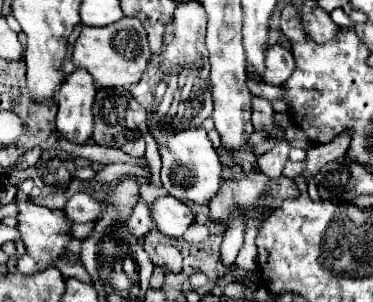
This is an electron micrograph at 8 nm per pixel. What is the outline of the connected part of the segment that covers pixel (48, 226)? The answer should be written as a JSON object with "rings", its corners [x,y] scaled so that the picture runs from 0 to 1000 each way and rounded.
{"rings":[[[43,636],[43,669],[54,675],[54,702],[48,702],[48,762],[59,775],[59,795],[70,808],[70,834],[75,848],[86,848],[97,861],[102,881],[123,887],[139,881],[139,868],[182,848],[182,801],[193,795],[188,781],[188,755],[193,735],[177,728],[177,702],[166,695],[139,695],[123,682],[91,682],[75,649],[64,636]]]}

